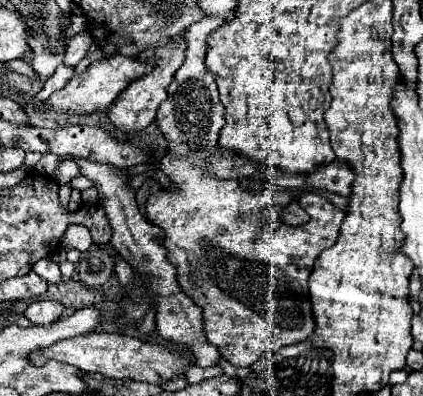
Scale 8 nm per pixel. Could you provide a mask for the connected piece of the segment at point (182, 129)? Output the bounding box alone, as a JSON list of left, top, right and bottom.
[148,17,344,367]

